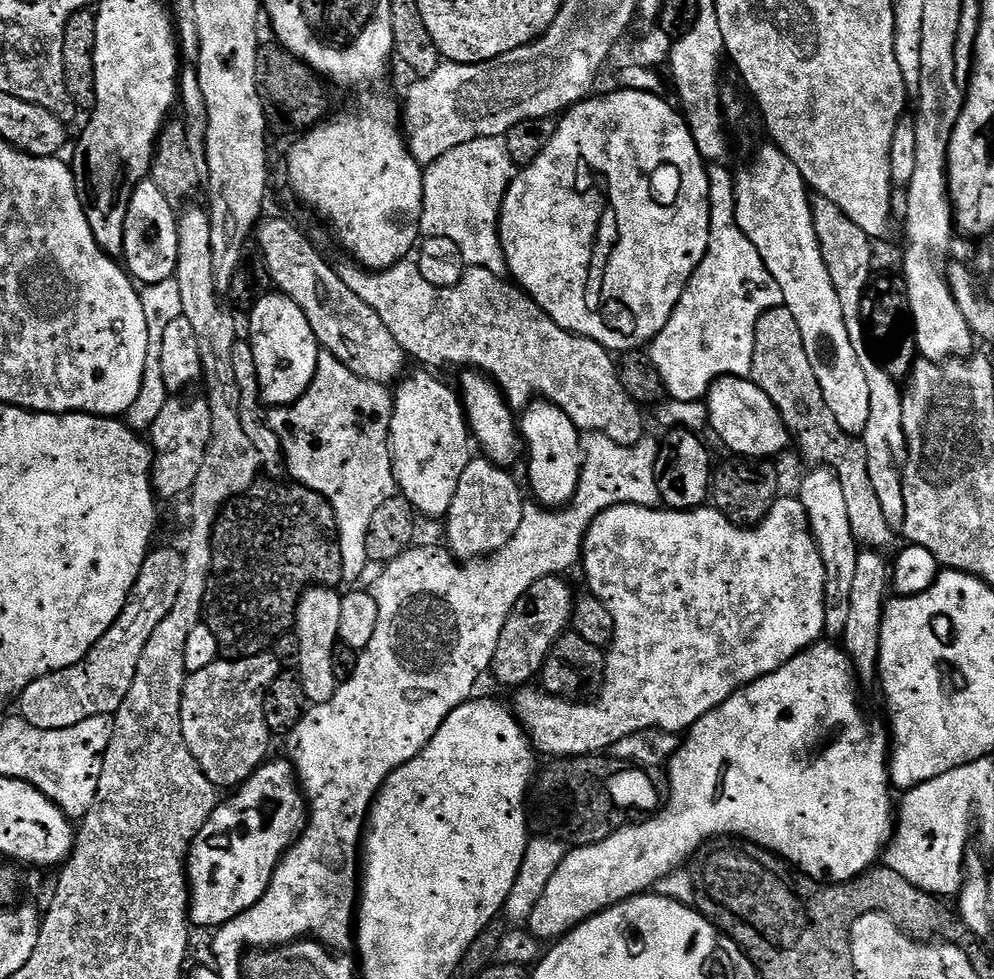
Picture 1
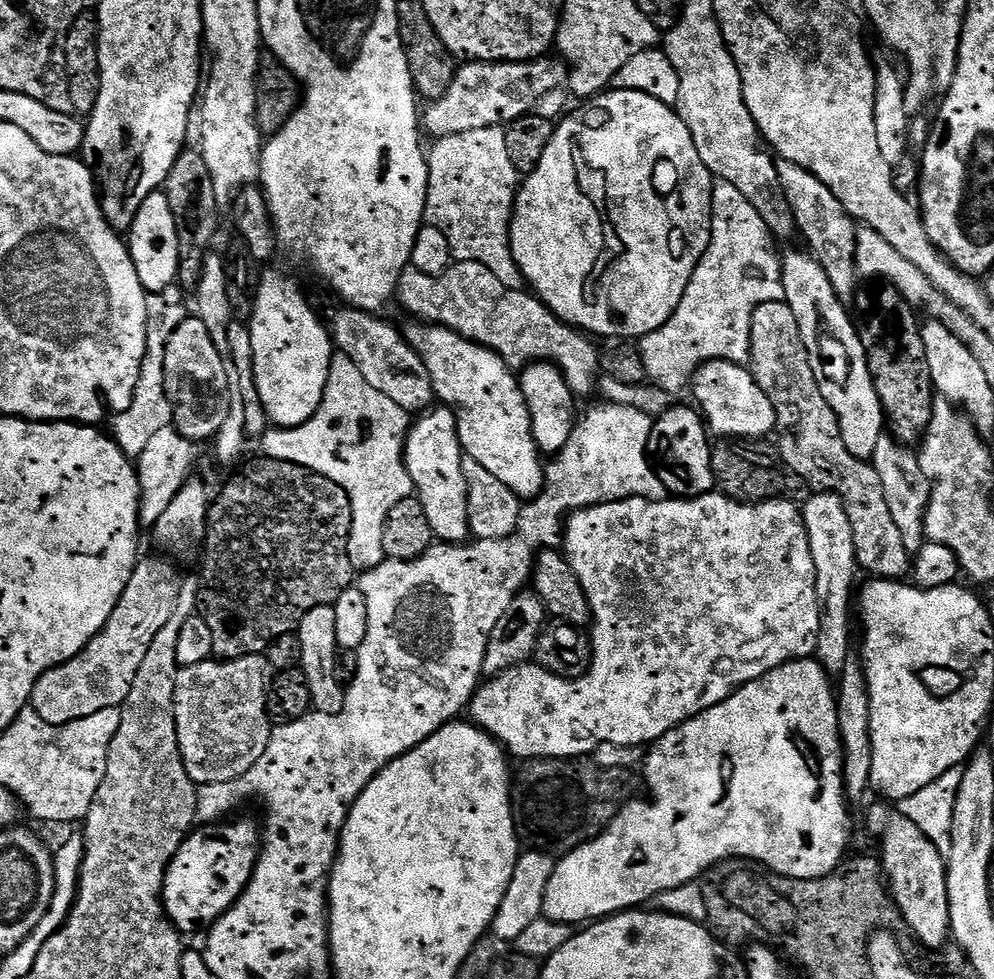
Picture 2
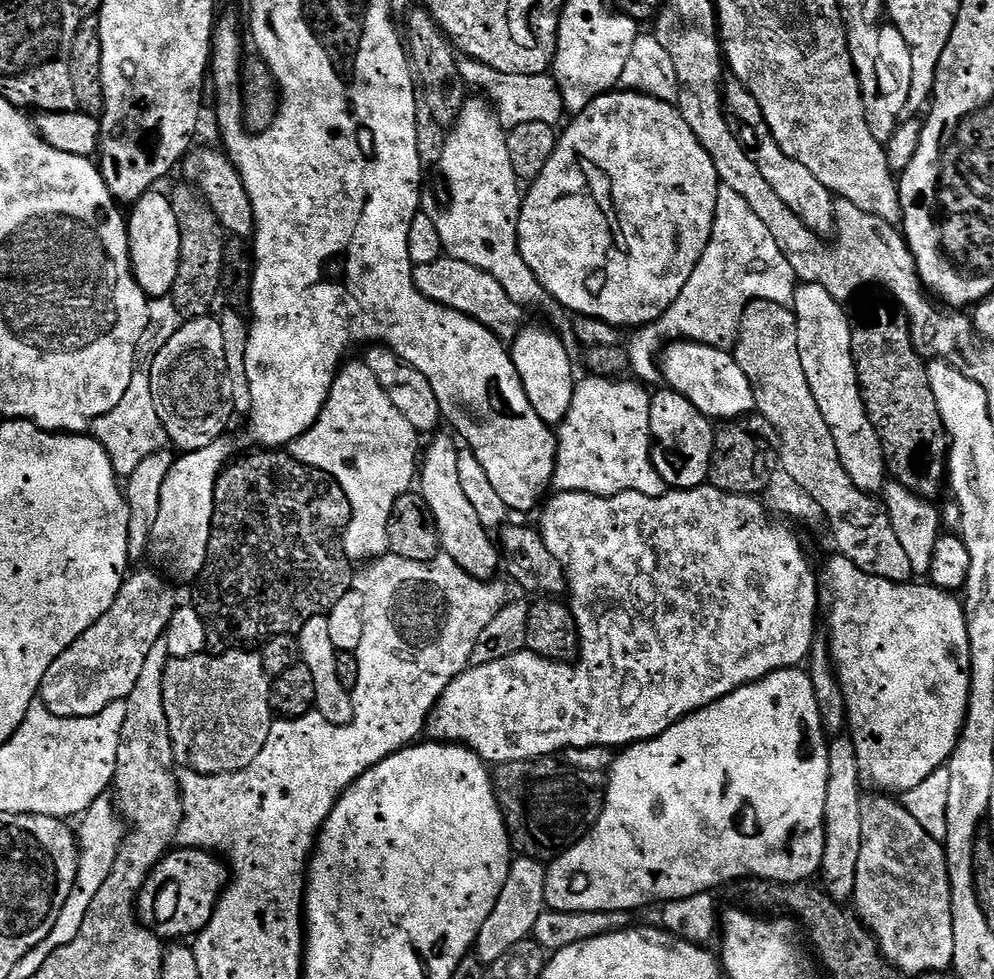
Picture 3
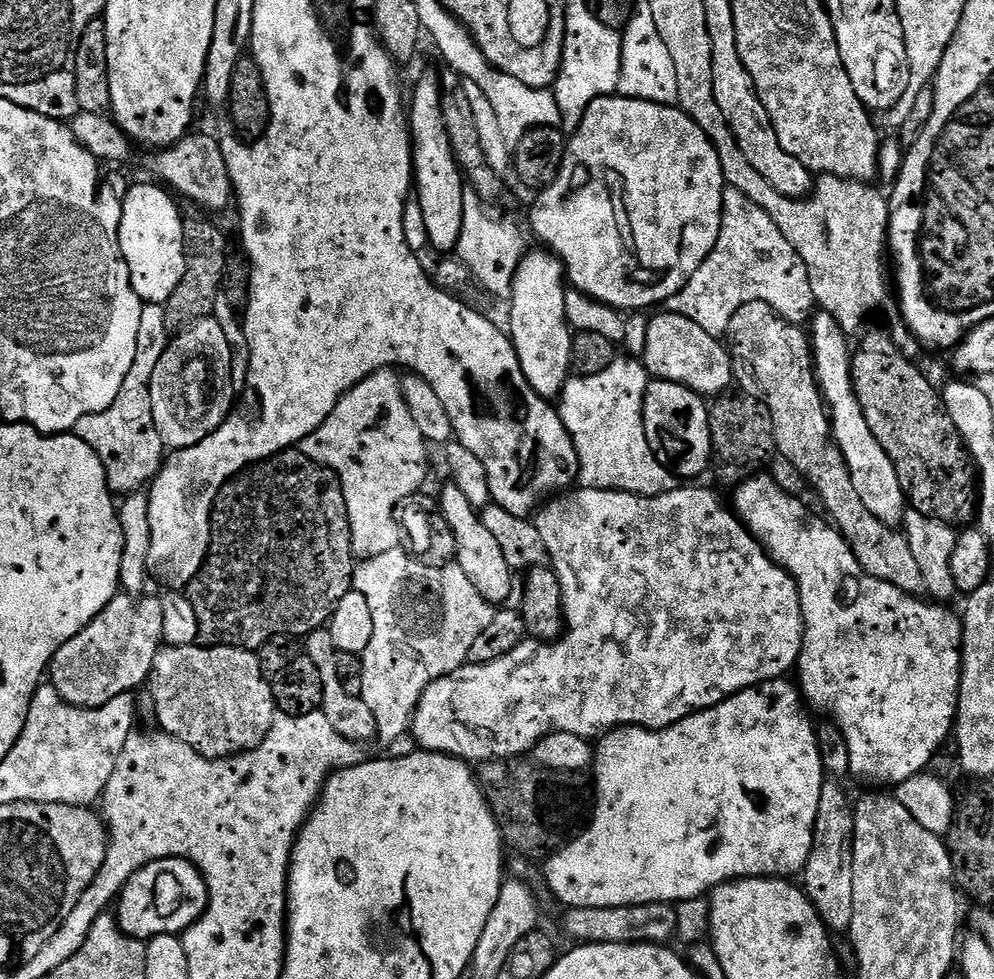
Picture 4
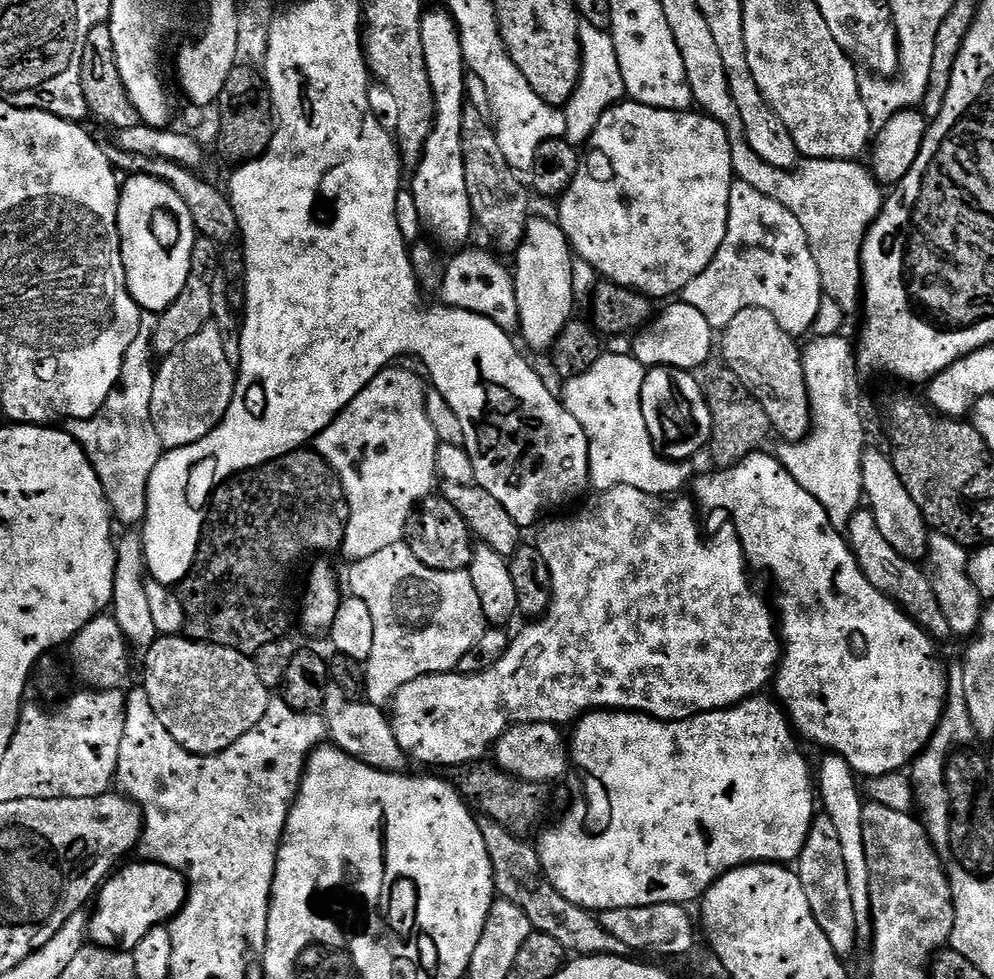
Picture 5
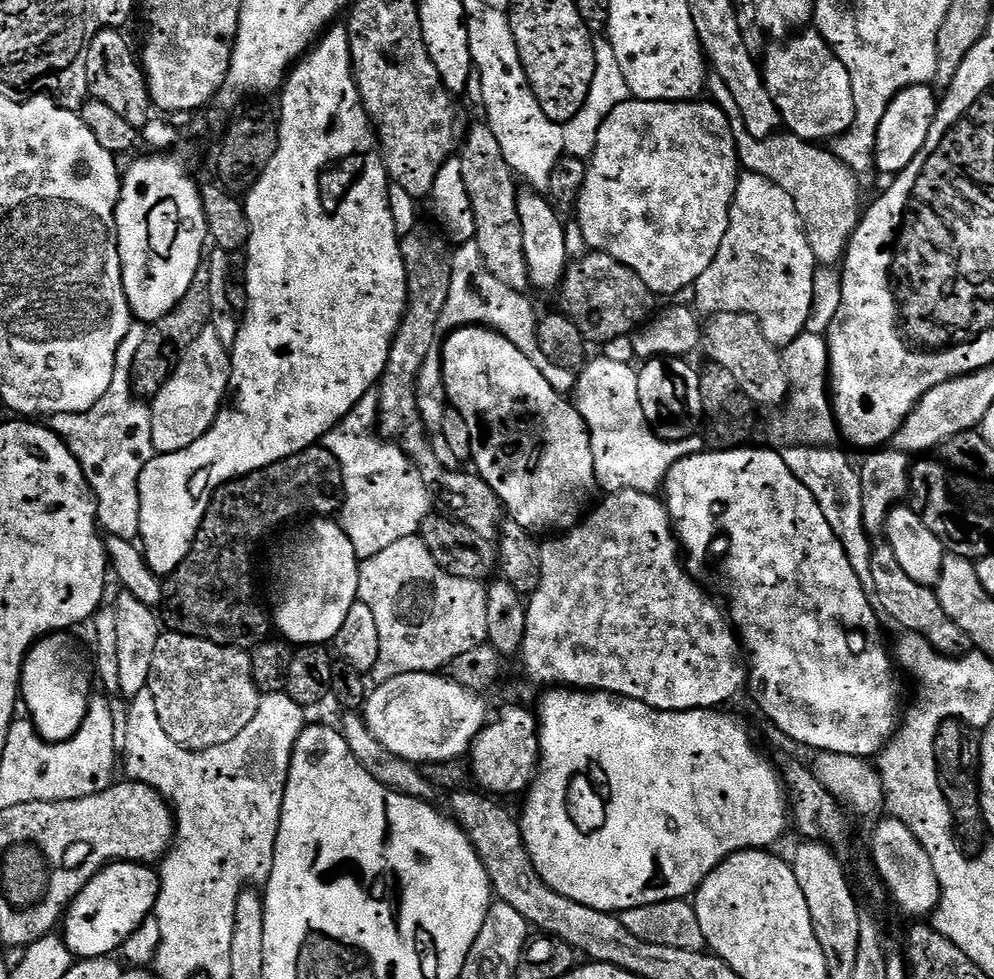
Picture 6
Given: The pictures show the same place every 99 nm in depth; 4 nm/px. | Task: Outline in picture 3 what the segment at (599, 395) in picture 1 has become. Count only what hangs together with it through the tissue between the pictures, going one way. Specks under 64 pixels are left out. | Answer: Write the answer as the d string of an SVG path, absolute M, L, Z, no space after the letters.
M444 256L426 265L413 267L412 273L414 274L416 289L423 296L438 302L442 306L446 306L450 310L458 310L458 314L466 314L471 320L486 326L486 330L490 330L495 336L499 336L505 342L515 340L516 335L525 327L525 309L520 308L518 302L512 301L506 295L506 290L502 290L502 286L498 286L498 282L494 282L494 278L490 278L490 274L486 274L486 270L478 270L478 266L470 266L470 262L458 262L454 258Z

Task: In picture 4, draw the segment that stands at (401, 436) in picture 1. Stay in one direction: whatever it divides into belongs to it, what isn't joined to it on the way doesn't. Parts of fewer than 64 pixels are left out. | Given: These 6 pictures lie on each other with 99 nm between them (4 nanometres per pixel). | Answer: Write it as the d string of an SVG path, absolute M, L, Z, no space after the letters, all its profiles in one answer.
M454 483L445 484L445 488L438 492L438 511L446 518L452 531L452 542L456 545L454 563L462 570L468 587L473 592L482 594L485 602L493 606L507 605L514 579L512 568L506 566L506 558L502 558L502 549L498 547L498 542L480 521L480 512L470 502L466 502L466 494L462 494L462 490L458 490Z

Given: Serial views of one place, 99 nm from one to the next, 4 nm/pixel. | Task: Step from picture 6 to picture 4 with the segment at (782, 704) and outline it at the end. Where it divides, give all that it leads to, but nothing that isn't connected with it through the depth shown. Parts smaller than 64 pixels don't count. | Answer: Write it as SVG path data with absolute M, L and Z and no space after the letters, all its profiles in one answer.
M752 474L745 479L744 483L739 485L735 489L736 492L736 504L734 503L734 511L737 516L739 516L740 520L744 525L748 528L748 531L752 533L753 536L756 537L756 541L761 544L764 548L764 551L768 553L769 556L772 557L772 561L775 564L781 564L782 567L788 572L790 576L795 578L796 585L800 588L800 605L802 606L802 614L804 615L804 641L802 642L802 650L800 651L800 658L798 661L798 673L800 672L800 680L798 679L798 687L802 693L803 699L807 701L809 705L813 709L817 708L820 712L829 712L831 719L840 728L842 734L845 736L846 745L849 746L849 754L850 754L850 768L851 775L853 777L857 776L860 780L865 780L866 783L870 784L868 786L884 786L880 784L889 784L889 786L895 786L897 784L901 784L902 782L906 782L906 778L914 778L915 776L920 775L921 772L925 771L929 767L928 763L931 762L932 759L936 756L936 751L939 750L940 747L943 746L944 743L949 743L950 737L954 732L954 725L956 722L956 707L958 706L958 698L960 697L960 658L962 655L962 624L958 619L957 613L956 616L952 612L947 612L945 605L940 602L929 602L927 599L921 598L916 594L909 594L907 592L903 592L902 590L898 590L898 586L890 586L890 582L882 582L878 578L874 578L873 576L869 576L868 573L862 570L862 566L858 562L858 558L854 558L854 554L848 548L848 543L844 540L843 536L840 535L839 532L836 531L835 527L823 515L815 516L814 513L811 512L810 509L807 508L806 505L803 504L802 501L799 500L796 496L791 496L788 492L783 492L782 489L779 488L778 485L775 484L774 481L771 480L768 476L756 476L760 474Z

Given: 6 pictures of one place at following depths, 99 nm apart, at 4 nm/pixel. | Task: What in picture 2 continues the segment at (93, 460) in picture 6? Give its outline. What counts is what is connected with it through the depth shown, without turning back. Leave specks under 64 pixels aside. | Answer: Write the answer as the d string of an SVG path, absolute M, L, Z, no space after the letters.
M173 286L161 292L149 292L146 298L146 330L148 331L148 337L146 338L146 354L142 358L142 370L138 378L138 386L134 390L134 398L130 402L130 406L126 406L126 410L115 413L111 417L110 435L116 441L116 445L130 458L138 458L142 454L142 450L146 450L150 438L155 438L160 431L166 430L172 424L172 407L166 398L166 390L164 389L164 383L166 382L166 346L170 342L174 330L178 330L178 326L182 326L182 322L189 319L190 304L189 301L188 304L184 301L184 296L186 296L185 289Z

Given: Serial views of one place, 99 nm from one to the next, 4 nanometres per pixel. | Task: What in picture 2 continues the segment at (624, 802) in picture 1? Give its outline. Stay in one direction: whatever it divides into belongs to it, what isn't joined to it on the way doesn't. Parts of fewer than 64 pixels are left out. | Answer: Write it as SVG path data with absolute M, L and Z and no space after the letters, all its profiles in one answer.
M576 758L573 760L526 760L519 766L521 768L517 772L515 769L514 775L512 776L512 817L516 823L516 835L519 836L521 845L527 846L529 849L537 852L547 852L553 858L567 856L575 848L579 848L581 844L594 839L595 836L601 836L604 833L604 829L608 826L608 821L616 817L629 797L633 795L633 773L631 771L622 768L603 768L594 763L591 758Z

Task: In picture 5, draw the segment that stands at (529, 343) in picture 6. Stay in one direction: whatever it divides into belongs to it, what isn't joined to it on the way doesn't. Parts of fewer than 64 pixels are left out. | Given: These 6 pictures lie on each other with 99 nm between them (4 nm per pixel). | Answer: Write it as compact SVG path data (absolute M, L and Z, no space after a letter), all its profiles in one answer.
M476 246L455 253L447 261L439 295L444 296L443 303L447 307L482 314L486 318L490 318L490 322L494 322L505 330L515 329L520 323L513 273L509 269L507 272L490 253L479 252Z

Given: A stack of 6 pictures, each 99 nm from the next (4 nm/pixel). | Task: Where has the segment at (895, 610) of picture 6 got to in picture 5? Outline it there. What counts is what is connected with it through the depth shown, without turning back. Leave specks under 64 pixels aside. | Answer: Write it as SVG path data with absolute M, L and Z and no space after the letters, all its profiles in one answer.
M861 510L854 514L846 529L846 539L862 574L866 574L866 578L876 589L903 608L912 621L922 626L922 630L926 630L933 640L943 642L953 635L950 623L946 622L946 617L942 614L937 595L931 589L925 569L917 561L900 556L898 550L894 550L894 546L886 542L886 537L882 535L882 530L878 530L878 522L870 510Z

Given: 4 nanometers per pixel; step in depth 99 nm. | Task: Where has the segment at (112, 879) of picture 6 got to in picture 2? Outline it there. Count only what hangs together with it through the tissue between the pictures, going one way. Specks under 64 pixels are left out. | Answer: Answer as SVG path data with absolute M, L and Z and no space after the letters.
M236 820L233 824L228 823L229 822L217 822L215 824L197 827L195 830L189 832L188 839L184 841L184 845L178 850L178 854L174 854L174 858L166 870L166 874L164 875L164 895L162 897L164 901L164 912L167 914L170 923L181 933L187 934L187 932L192 932L195 928L202 927L203 924L205 924L205 926L215 924L216 921L232 907L233 902L244 892L245 886L247 886L252 877L252 871L256 868L256 857L262 843L262 832L258 827L257 821L256 824L252 820Z

